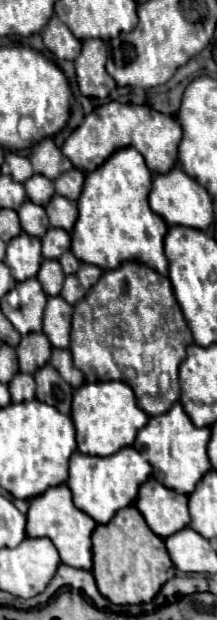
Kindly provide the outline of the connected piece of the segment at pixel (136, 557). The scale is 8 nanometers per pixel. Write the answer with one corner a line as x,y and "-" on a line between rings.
126,506
108,524
96,526
92,544
92,574
100,594
114,604
150,602
160,586
168,580
168,568
172,568
172,560
164,540
146,526
146,520
136,506

